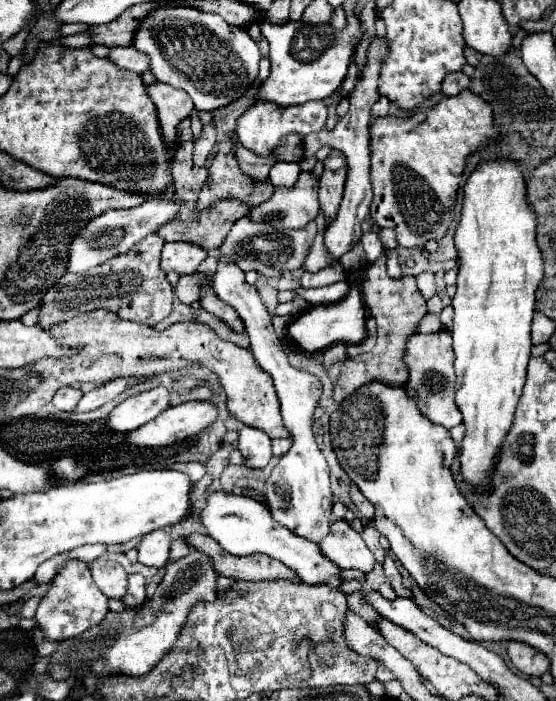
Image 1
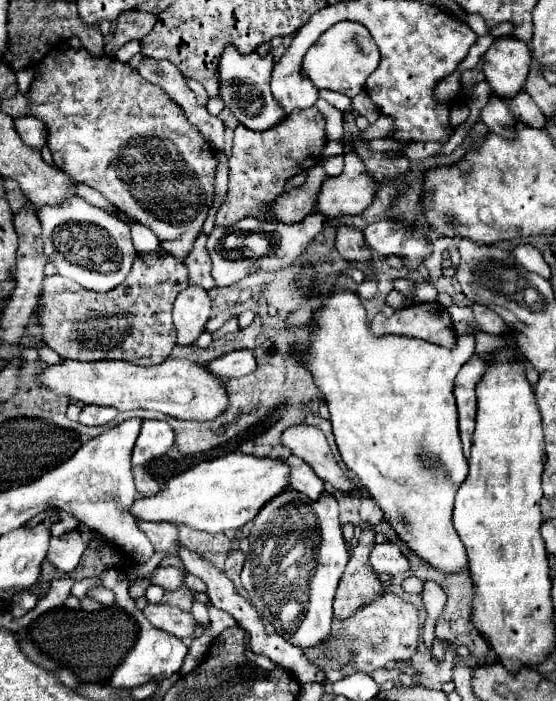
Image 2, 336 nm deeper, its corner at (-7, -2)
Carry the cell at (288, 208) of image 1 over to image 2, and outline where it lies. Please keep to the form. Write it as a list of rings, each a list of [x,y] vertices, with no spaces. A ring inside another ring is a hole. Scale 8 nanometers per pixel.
[[[345,154],[345,168],[339,176],[329,176],[321,184],[319,198],[317,198],[317,210],[325,214],[327,218],[339,218],[343,214],[361,214],[371,200],[375,198],[375,182],[371,174],[367,172],[365,164],[357,154]]]

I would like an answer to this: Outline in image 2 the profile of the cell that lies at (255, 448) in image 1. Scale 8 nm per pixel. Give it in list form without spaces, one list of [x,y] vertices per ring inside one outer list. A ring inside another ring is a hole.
[[[293,454],[287,456],[287,458],[279,458],[279,460],[289,466],[291,488],[309,496],[311,500],[317,500],[319,492],[323,492],[323,488],[325,488],[325,482],[311,470],[311,466],[307,466],[301,458],[297,458]]]

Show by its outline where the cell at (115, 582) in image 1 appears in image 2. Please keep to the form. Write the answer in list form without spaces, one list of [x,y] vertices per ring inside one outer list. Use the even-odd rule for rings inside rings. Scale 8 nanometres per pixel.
[[[147,604],[143,616],[159,630],[165,630],[177,638],[191,636],[195,630],[195,618],[189,612],[183,612],[167,604]]]

